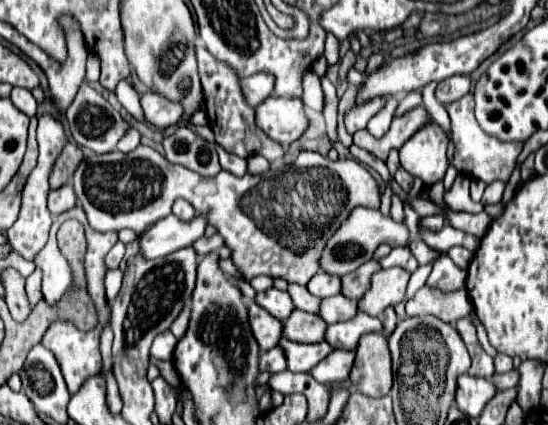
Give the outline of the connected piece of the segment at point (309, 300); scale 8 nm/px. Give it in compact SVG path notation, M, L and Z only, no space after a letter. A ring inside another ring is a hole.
M292 283L292 285L288 287L288 293L290 293L296 309L302 309L302 311L308 311L308 313L318 313L318 305L322 303L322 299L314 297L312 293L308 293L306 287Z

